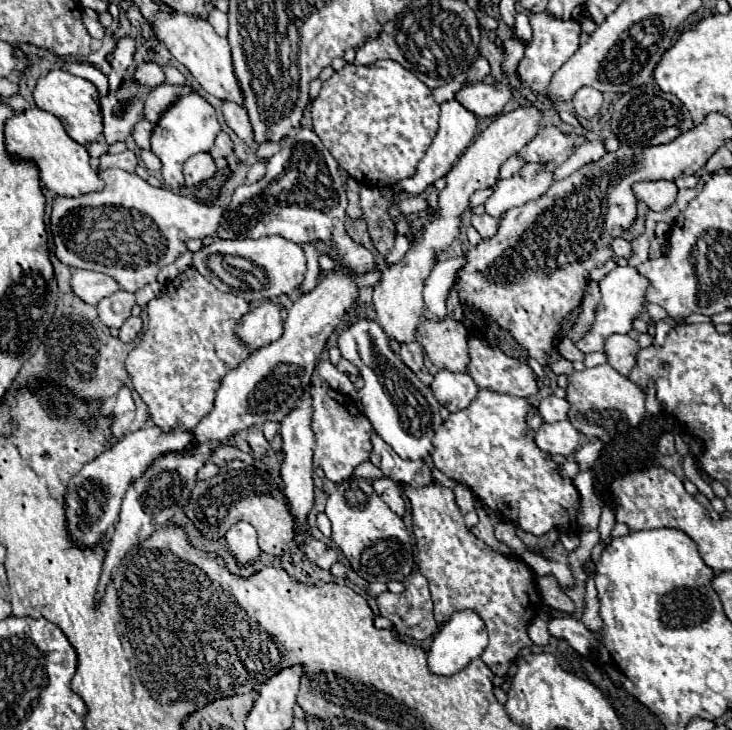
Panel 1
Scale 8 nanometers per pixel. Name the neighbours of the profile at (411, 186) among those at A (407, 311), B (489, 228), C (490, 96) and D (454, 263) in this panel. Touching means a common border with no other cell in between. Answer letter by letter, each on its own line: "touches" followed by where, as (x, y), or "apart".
A: touches (462, 153)
B: apart
C: touches (466, 107)
D: apart

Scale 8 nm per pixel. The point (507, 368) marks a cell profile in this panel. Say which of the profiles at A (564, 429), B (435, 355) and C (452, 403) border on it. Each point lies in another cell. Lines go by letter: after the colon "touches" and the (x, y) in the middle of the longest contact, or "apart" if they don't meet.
A: apart
B: touches (468, 353)
C: touches (474, 380)

